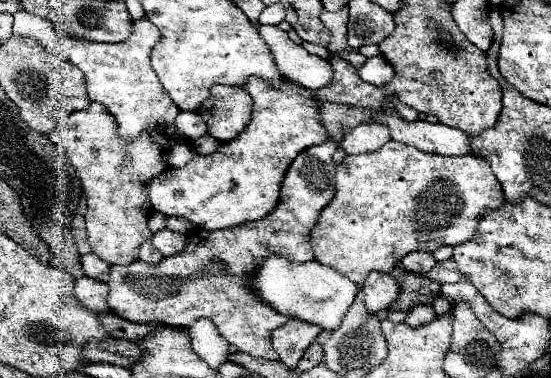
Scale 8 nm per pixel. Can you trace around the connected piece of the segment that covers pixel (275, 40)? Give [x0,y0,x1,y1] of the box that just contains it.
[258,25,332,91]

